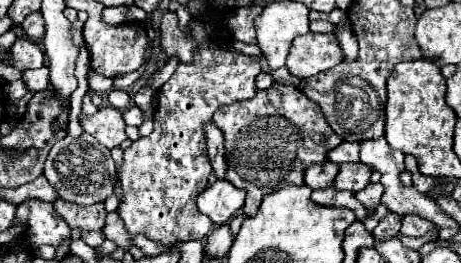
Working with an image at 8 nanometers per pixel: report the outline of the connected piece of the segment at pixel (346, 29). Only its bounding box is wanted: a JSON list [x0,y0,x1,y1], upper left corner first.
[337,23,357,63]

